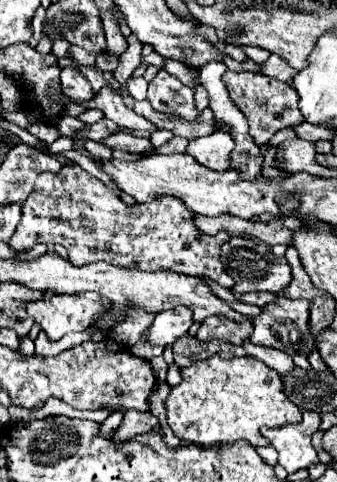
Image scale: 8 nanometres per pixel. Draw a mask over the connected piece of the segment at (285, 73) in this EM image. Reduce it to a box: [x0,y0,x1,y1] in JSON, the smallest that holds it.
[224,55,298,81]

